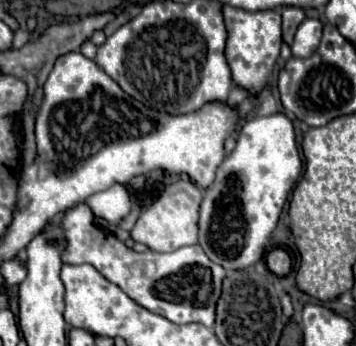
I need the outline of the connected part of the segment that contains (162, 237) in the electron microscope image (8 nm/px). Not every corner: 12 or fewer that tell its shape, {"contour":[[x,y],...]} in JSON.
{"contour":[[180,179],[144,205],[130,237],[150,251],[198,243],[202,189]]}

